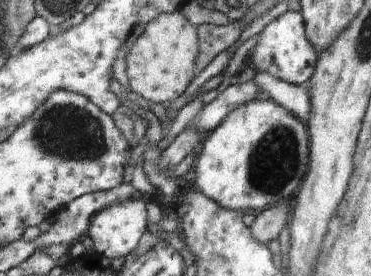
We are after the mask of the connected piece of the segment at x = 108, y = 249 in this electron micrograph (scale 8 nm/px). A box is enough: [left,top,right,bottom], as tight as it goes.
[88,199,148,259]

